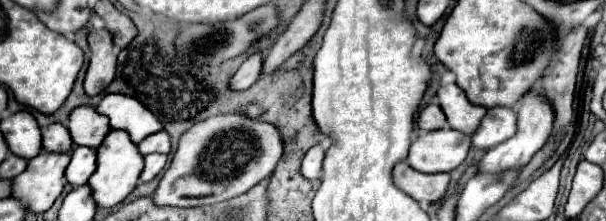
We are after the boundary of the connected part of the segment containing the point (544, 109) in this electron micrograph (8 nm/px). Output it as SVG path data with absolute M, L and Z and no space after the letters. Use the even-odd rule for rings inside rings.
M536 91L526 93L520 101L520 107L518 107L518 131L516 131L516 135L504 143L500 143L498 147L492 147L486 151L486 155L478 163L478 173L500 175L500 173L510 171L510 169L522 169L524 165L528 165L532 155L544 147L546 139L552 133L552 125L554 125L554 111L552 111L550 103L542 101L536 95Z

